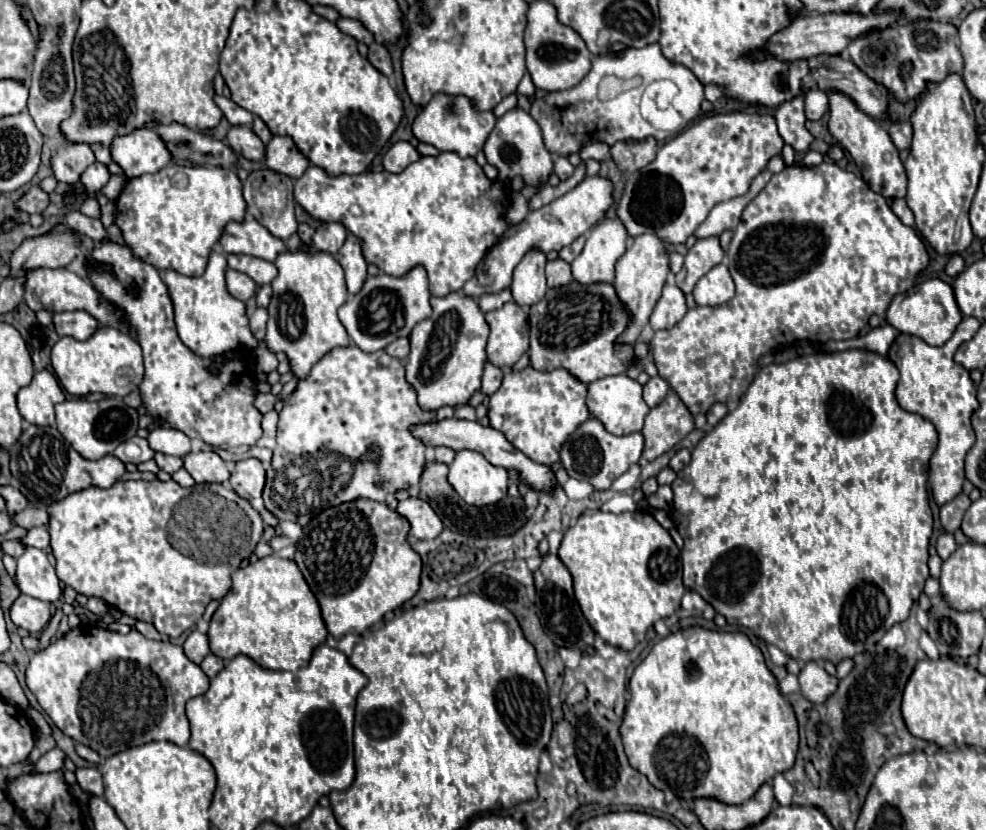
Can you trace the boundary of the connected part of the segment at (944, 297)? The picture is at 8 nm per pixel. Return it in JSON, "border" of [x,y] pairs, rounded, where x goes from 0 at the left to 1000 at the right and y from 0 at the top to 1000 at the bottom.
{"border":[[[952,335],[938,337],[932,345],[928,345],[926,349],[922,349],[920,354],[910,354],[904,361],[902,371],[900,371],[900,388],[906,395],[910,395],[916,402],[930,405],[930,407],[938,410],[944,417],[958,414],[967,405],[967,400],[969,400],[971,390],[975,388],[975,383],[977,381],[975,381],[975,376],[971,371],[965,345],[960,340],[956,340],[956,337],[952,337]]]}

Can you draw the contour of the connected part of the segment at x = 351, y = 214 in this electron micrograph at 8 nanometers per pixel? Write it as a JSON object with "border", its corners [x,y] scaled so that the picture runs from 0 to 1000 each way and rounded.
{"border":[[[447,183],[445,188],[429,188],[425,195],[413,200],[407,210],[397,207],[368,207],[362,212],[336,212],[324,200],[313,200],[305,214],[299,217],[299,241],[322,265],[350,267],[350,275],[368,289],[368,306],[374,318],[397,333],[409,333],[419,320],[427,318],[435,333],[435,349],[439,357],[463,352],[482,330],[482,320],[494,301],[514,277],[510,263],[510,231],[502,229],[488,200],[480,190],[468,190],[461,183]]]}

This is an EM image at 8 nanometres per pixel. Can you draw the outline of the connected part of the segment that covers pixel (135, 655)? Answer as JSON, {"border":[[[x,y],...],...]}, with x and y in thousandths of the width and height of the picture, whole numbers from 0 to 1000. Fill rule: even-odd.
{"border":[[[92,754],[74,757],[64,769],[52,773],[46,783],[35,786],[25,807],[25,822],[54,872],[64,884],[100,906],[102,913],[155,892],[173,892],[180,899],[188,899],[194,887],[192,867],[188,863],[188,846],[196,839],[208,836],[212,829],[212,817],[200,800],[194,798],[192,802],[185,778],[151,771],[137,757],[125,766],[121,761]]]}

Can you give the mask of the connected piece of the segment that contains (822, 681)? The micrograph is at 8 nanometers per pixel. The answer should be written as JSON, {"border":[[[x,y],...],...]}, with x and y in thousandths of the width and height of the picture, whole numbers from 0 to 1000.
{"border":[[[818,798],[816,805],[810,810],[810,824],[812,824],[812,836],[827,846],[833,848],[837,846],[839,839],[843,839],[849,829],[849,817],[839,812],[833,798]]]}

